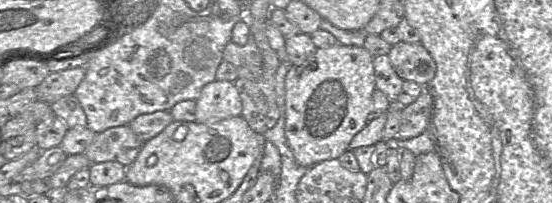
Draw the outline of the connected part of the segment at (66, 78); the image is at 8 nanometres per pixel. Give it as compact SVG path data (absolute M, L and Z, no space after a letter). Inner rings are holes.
M86 66L50 72L37 87L38 99L52 104L59 98L74 94L86 74Z

